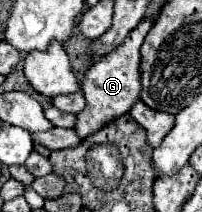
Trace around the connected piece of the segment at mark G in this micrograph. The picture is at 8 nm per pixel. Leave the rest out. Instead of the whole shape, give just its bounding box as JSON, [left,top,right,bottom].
[77,17,155,139]

